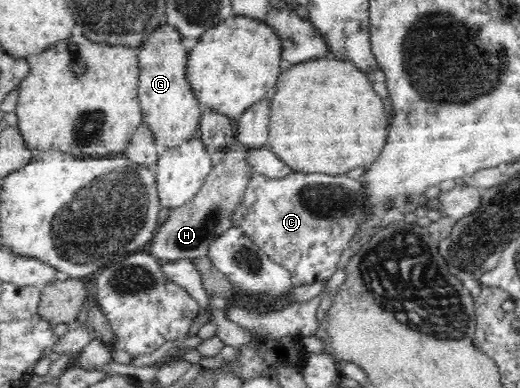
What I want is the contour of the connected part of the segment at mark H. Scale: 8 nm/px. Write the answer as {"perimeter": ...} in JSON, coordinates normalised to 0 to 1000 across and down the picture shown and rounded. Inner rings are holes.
{"perimeter":[[[458,369],[431,387],[429,407],[410,430],[387,490],[363,521],[331,539],[321,567],[304,585],[294,624],[281,642],[287,655],[312,675],[373,668],[398,655],[402,626],[413,619],[419,601],[444,585],[450,536],[479,474],[479,454],[487,448],[473,418],[479,387]]]}

